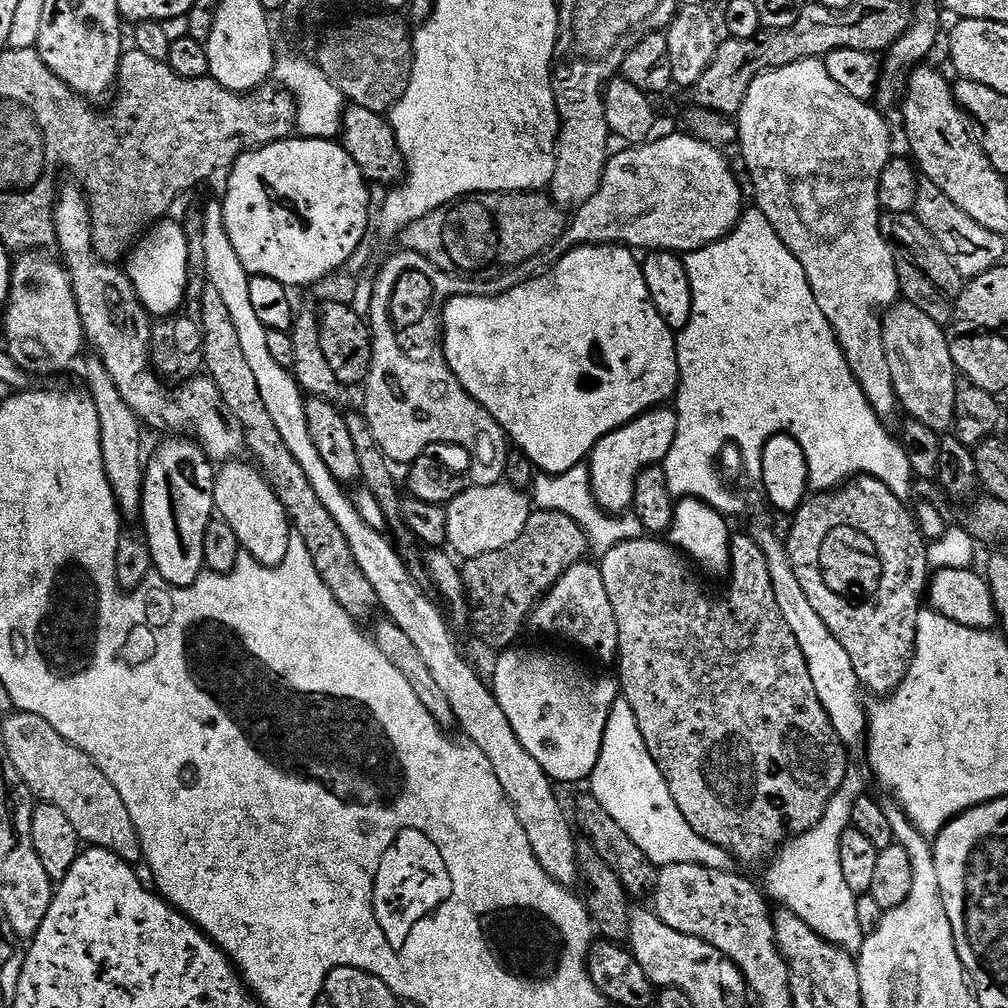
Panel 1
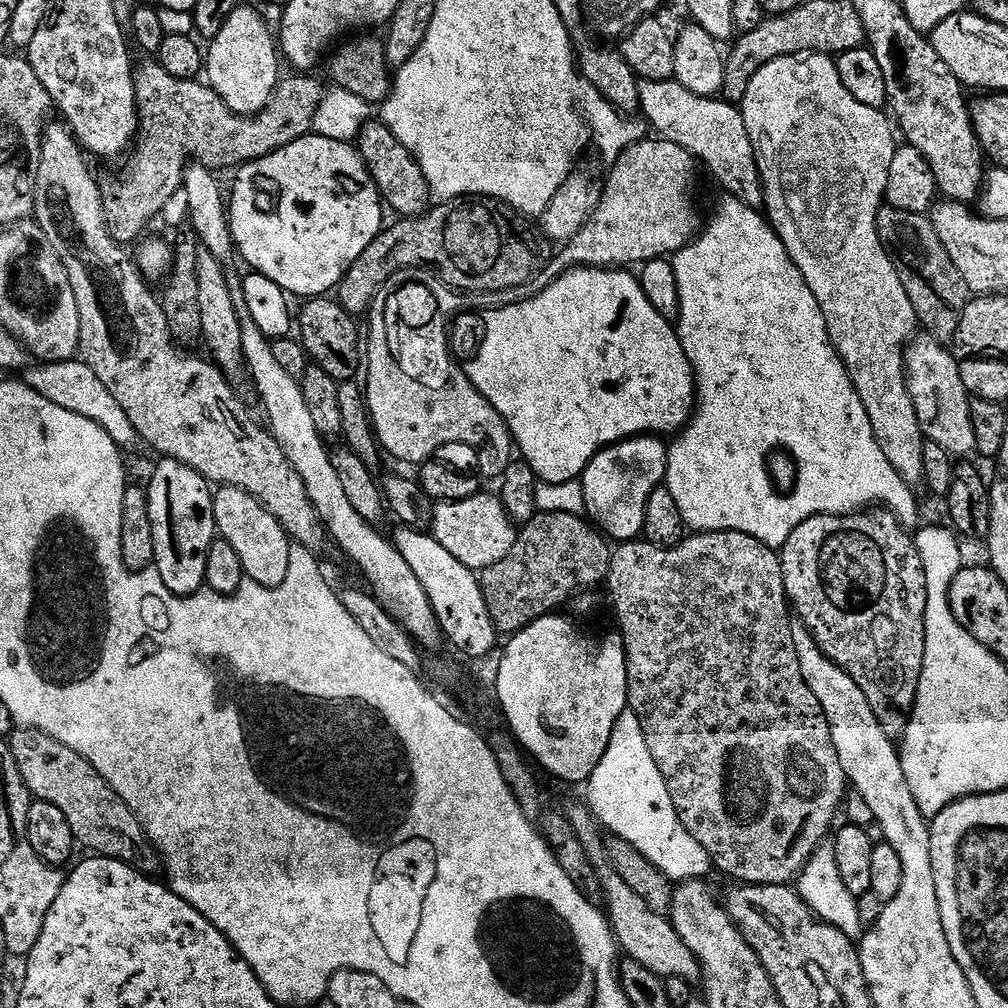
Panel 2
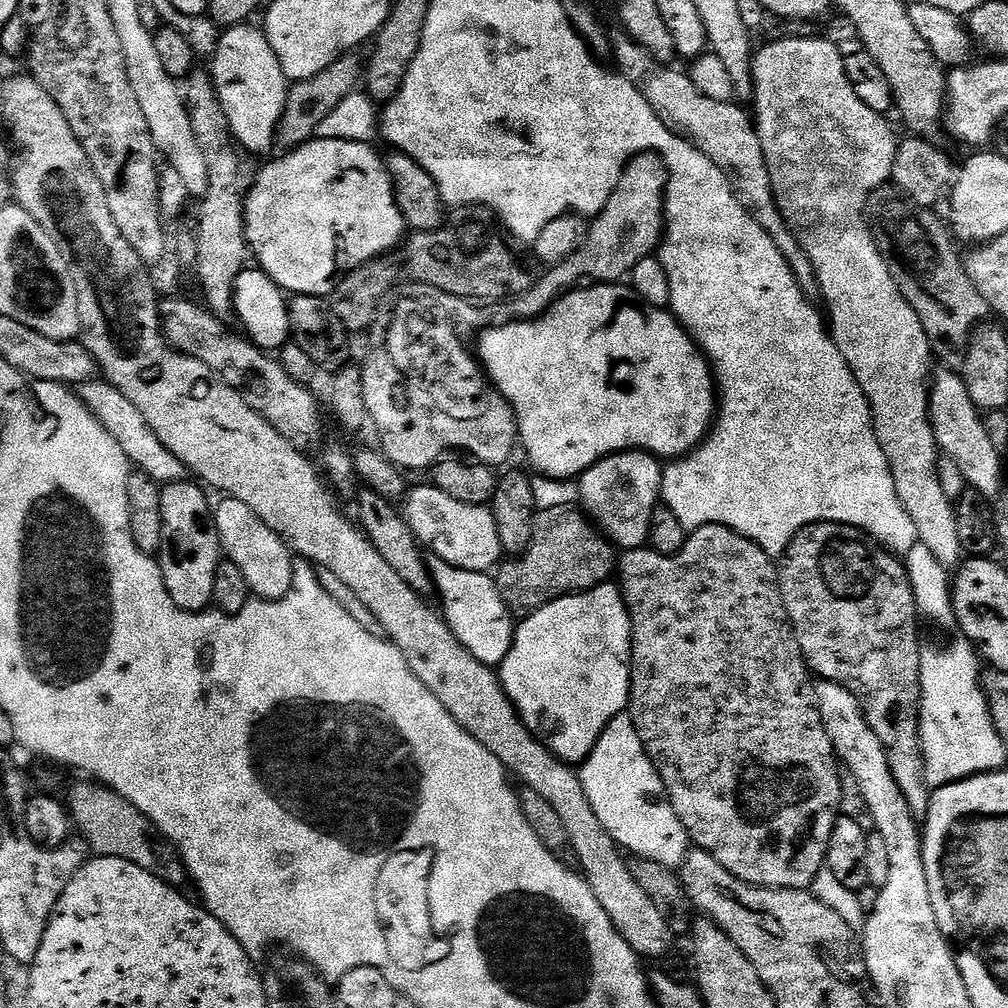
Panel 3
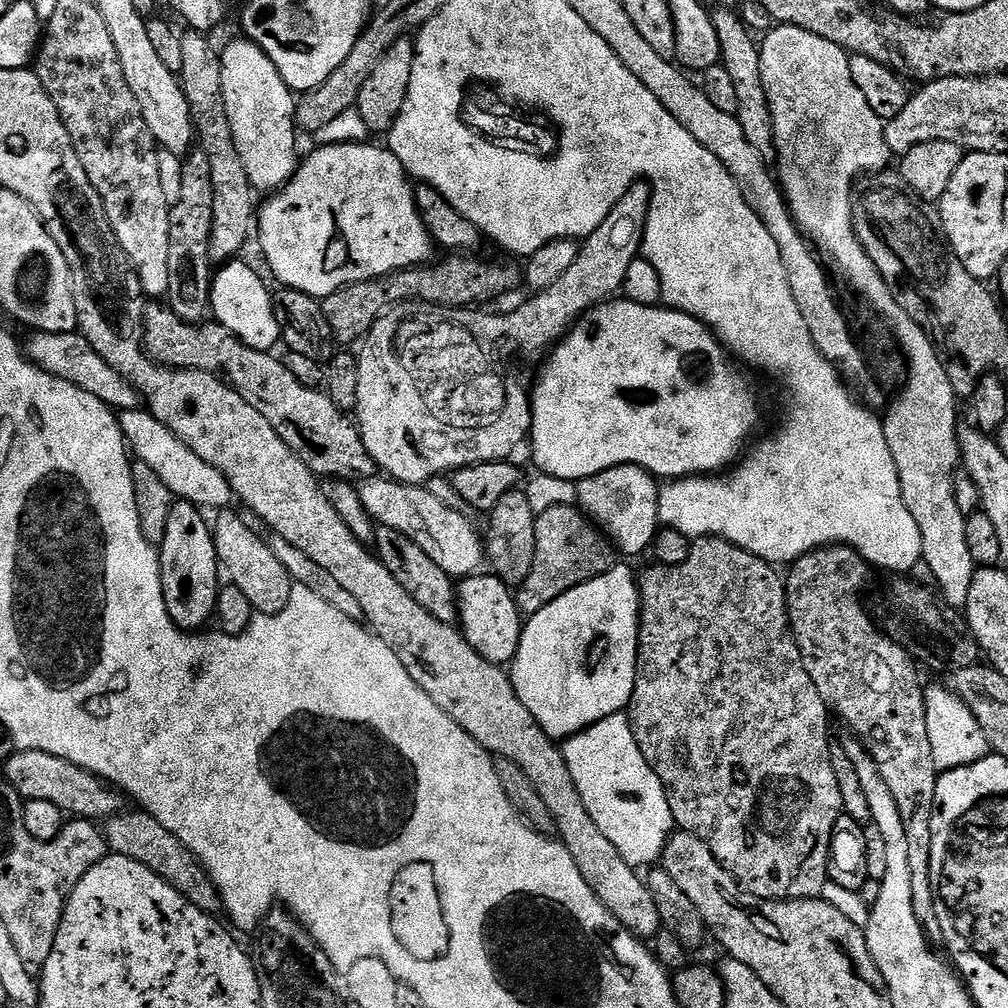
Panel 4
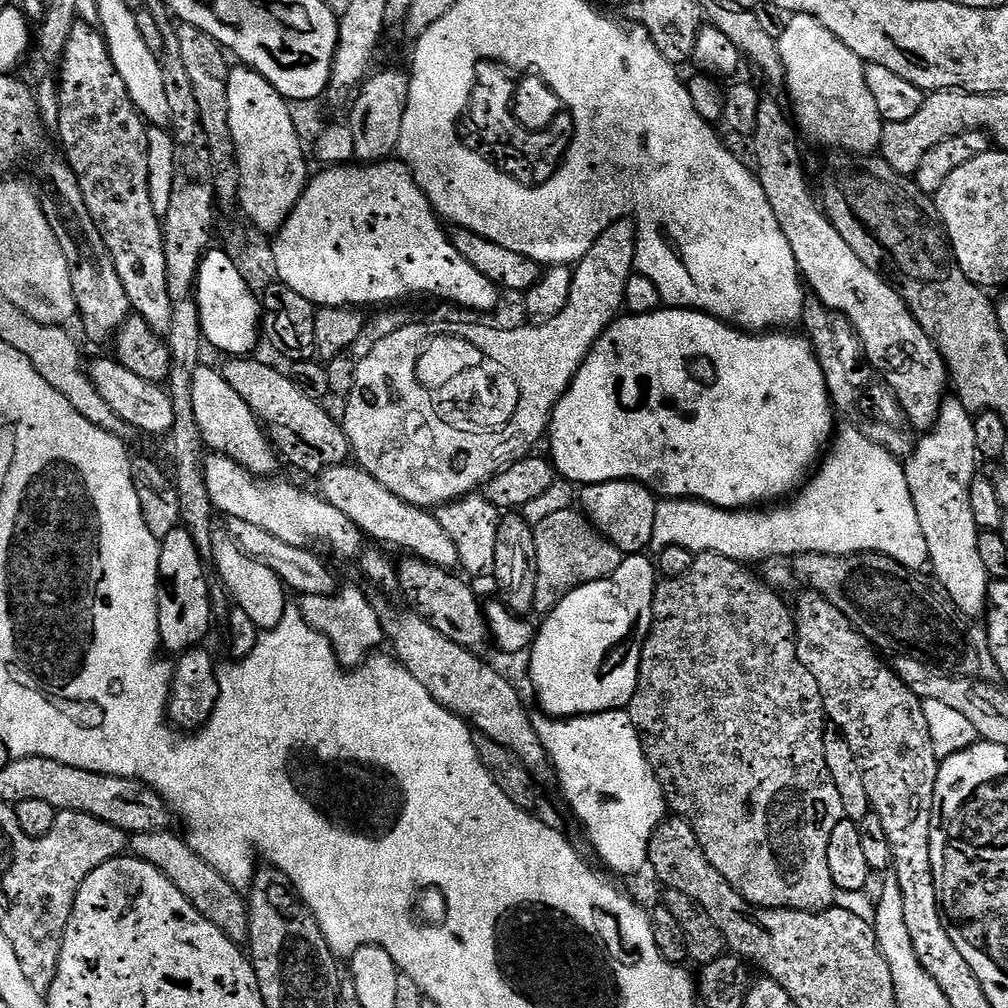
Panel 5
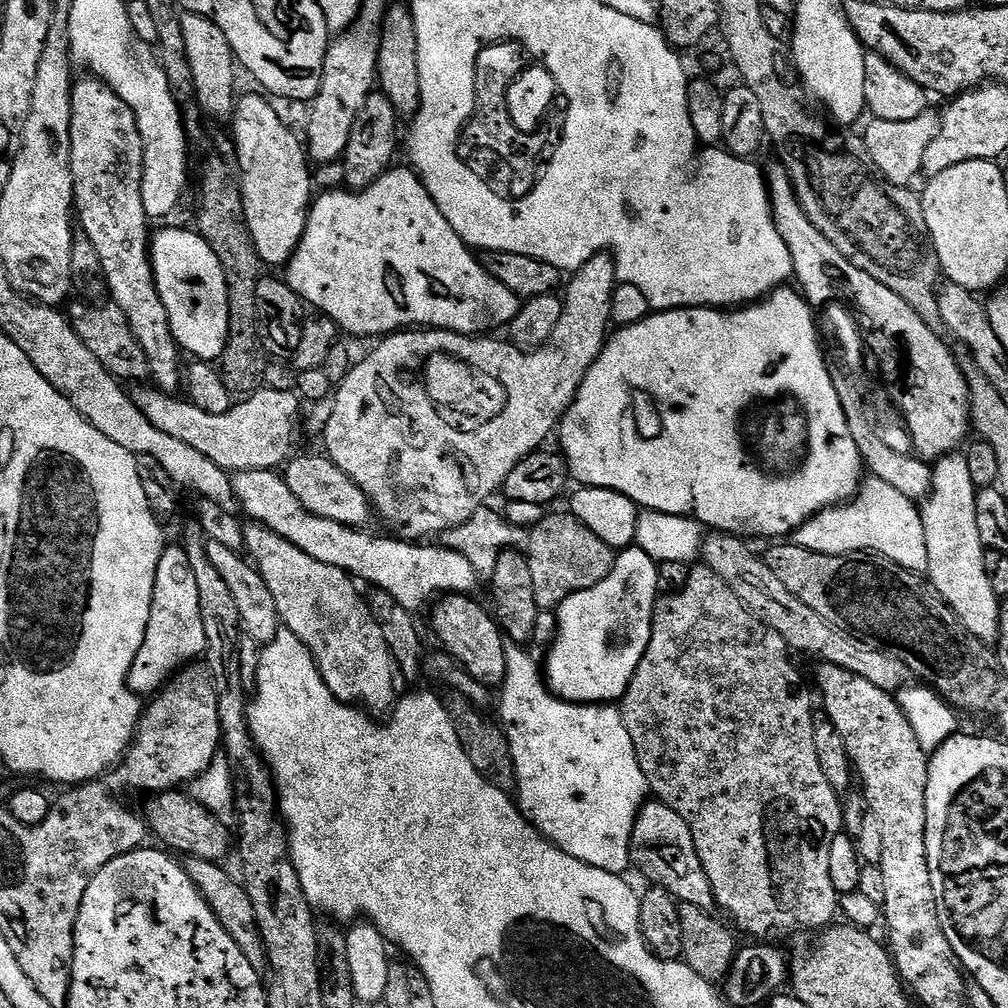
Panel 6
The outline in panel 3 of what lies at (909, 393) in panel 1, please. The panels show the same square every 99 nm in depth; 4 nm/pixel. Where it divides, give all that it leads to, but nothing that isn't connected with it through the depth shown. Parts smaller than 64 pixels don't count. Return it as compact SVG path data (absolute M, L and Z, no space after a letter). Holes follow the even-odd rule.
M937 371L930 380L928 393L928 416L932 419L934 438L943 455L954 458L962 470L969 489L980 492L986 498L993 498L1004 488L1004 468L1000 465L1002 453L994 450L982 419L981 409L974 406L964 385L963 375Z

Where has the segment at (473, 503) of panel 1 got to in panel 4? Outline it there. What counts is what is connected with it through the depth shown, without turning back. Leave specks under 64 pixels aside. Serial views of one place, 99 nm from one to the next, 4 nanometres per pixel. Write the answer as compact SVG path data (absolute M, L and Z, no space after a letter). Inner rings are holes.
M391 478L365 479L358 491L362 506L366 506L377 525L406 534L406 538L422 546L422 550L430 554L430 558L434 558L434 562L438 562L448 576L463 578L481 571L480 564L482 568L486 560L486 544L465 513L438 502L422 486L401 484Z

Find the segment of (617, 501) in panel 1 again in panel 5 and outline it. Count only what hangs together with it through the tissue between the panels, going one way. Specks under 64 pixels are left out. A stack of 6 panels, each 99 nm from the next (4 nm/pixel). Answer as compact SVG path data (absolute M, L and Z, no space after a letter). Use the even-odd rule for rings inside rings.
M613 480L610 483L583 485L578 492L578 502L582 504L581 511L588 520L623 554L639 555L651 545L658 500L644 484L633 480Z

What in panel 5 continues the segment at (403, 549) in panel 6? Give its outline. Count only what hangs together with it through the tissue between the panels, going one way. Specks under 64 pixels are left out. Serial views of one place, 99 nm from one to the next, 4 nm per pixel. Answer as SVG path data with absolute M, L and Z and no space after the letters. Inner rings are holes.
M223 454L204 456L204 477L213 509L217 513L224 512L225 517L239 518L259 526L269 534L274 534L274 538L290 542L290 546L312 548L317 540L344 560L355 561L365 551L366 537L360 528L354 526L354 522L350 522L342 510L330 506L330 502L326 502L315 491L303 492L284 480L258 477Z

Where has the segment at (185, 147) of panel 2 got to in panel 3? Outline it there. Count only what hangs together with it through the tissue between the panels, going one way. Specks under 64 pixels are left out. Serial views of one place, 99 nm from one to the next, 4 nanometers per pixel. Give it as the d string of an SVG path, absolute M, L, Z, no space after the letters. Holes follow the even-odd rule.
M345 54L335 60L322 74L318 74L309 80L301 80L293 83L288 90L286 106L278 127L278 140L285 149L299 148L307 144L317 135L319 126L331 114L336 106L345 103L348 96L356 88L356 83L362 80L362 60L356 54Z

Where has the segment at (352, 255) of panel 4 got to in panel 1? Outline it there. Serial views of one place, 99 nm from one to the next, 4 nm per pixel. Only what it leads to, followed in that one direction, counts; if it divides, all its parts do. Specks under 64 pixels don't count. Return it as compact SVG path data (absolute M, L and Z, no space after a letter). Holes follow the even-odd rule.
M289 138L256 148L252 152L243 152L236 159L235 164L232 165L227 176L228 189L225 190L224 196L222 195L226 234L230 234L230 242L238 253L238 259L242 262L242 266L246 266L248 275L251 277L265 276L266 278L274 278L274 282L284 285L289 290L304 288L307 284L316 284L319 280L326 279L331 272L336 272L339 268L343 269L347 265L349 258L357 250L359 243L362 242L363 235L368 230L369 181L365 180L360 168L354 162L354 158L350 158L350 154L346 154L343 144L335 139Z

